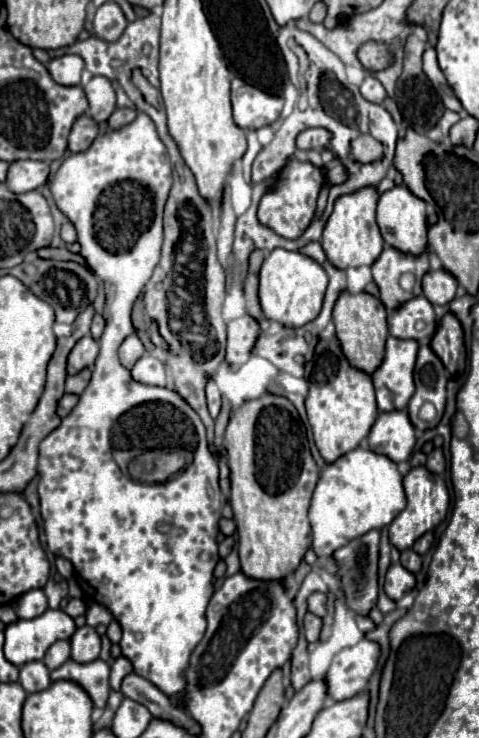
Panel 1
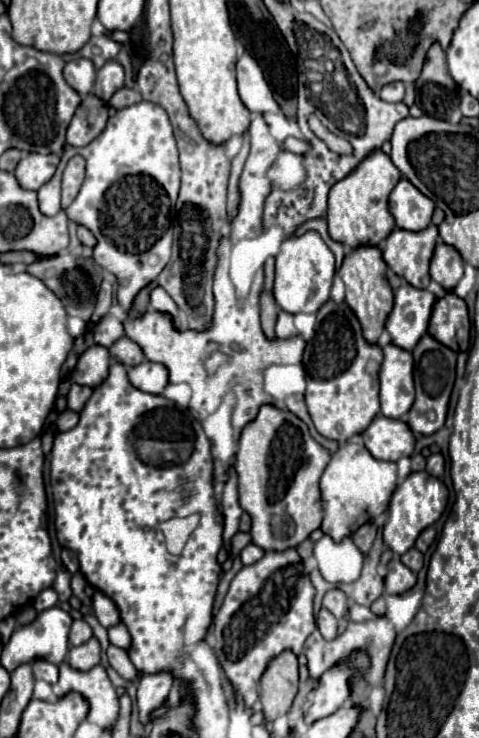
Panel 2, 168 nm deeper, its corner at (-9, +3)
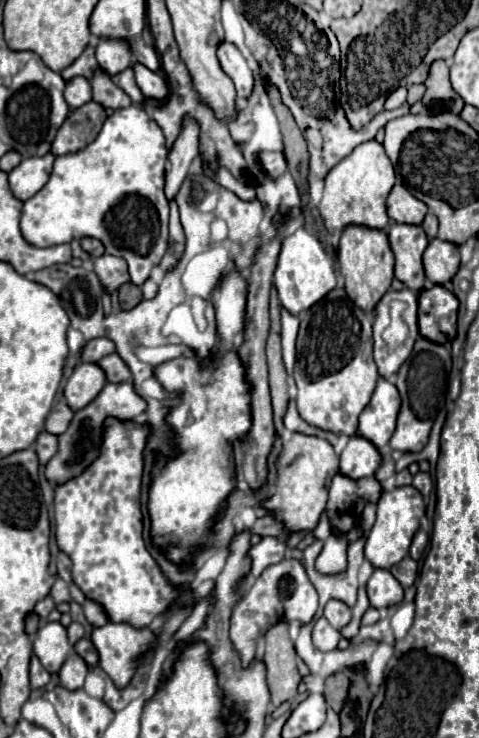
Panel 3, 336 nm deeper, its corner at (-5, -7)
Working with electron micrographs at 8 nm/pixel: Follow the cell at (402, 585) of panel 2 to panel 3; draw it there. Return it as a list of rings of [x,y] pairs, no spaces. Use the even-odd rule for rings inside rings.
[[[375,569],[371,579],[367,581],[367,595],[371,601],[371,607],[391,607],[403,601],[403,587],[389,575],[387,569]]]

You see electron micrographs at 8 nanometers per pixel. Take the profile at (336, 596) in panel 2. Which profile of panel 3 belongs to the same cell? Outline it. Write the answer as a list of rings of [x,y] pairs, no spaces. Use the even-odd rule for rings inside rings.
[[[331,599],[327,605],[325,605],[325,611],[323,611],[325,619],[335,627],[335,629],[343,629],[349,619],[351,619],[351,607],[347,607],[345,603],[337,601],[337,599]]]

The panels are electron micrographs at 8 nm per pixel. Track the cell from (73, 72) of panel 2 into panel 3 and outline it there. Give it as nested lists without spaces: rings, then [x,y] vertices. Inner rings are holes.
[[[73,77],[65,87],[65,101],[69,107],[81,107],[91,101],[91,83],[85,77]]]

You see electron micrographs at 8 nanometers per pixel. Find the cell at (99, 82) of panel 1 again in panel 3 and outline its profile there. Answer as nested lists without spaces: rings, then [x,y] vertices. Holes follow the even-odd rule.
[[[101,39],[95,51],[97,51],[99,67],[111,77],[125,71],[131,65],[131,51],[129,51],[127,41],[115,41],[115,39],[103,41]]]

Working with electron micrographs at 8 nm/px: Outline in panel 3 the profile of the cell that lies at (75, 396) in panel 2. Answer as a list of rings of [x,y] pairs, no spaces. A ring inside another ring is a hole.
[[[59,399],[59,401],[55,401],[53,411],[51,411],[49,417],[47,417],[45,429],[47,429],[49,433],[53,433],[53,435],[61,435],[61,433],[67,431],[71,419],[73,419],[73,409],[65,403],[65,399]]]

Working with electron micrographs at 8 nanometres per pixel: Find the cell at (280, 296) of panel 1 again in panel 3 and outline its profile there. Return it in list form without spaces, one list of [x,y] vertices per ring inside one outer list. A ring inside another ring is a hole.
[[[299,227],[293,235],[285,237],[281,243],[281,253],[275,269],[275,287],[281,305],[291,313],[299,315],[301,311],[313,307],[319,299],[323,299],[337,285],[335,267],[327,253],[323,251],[317,237],[313,237],[305,227]]]

